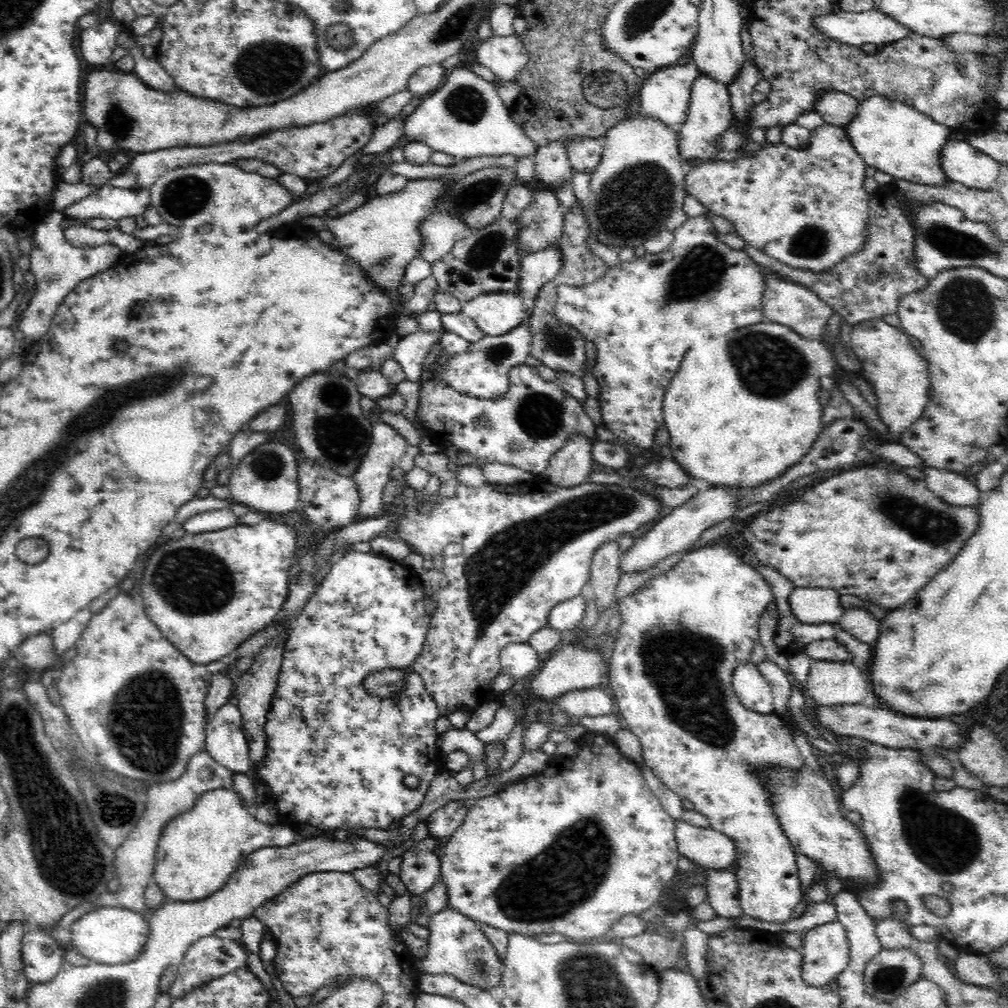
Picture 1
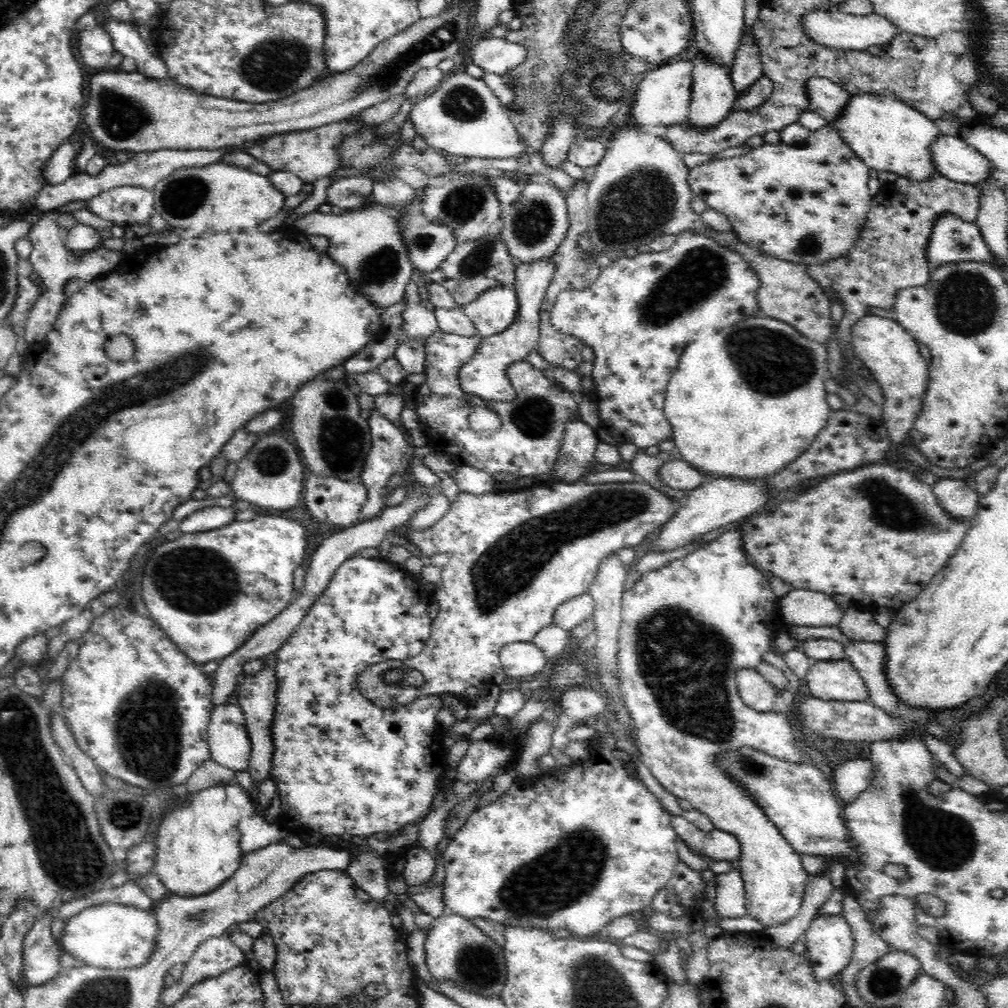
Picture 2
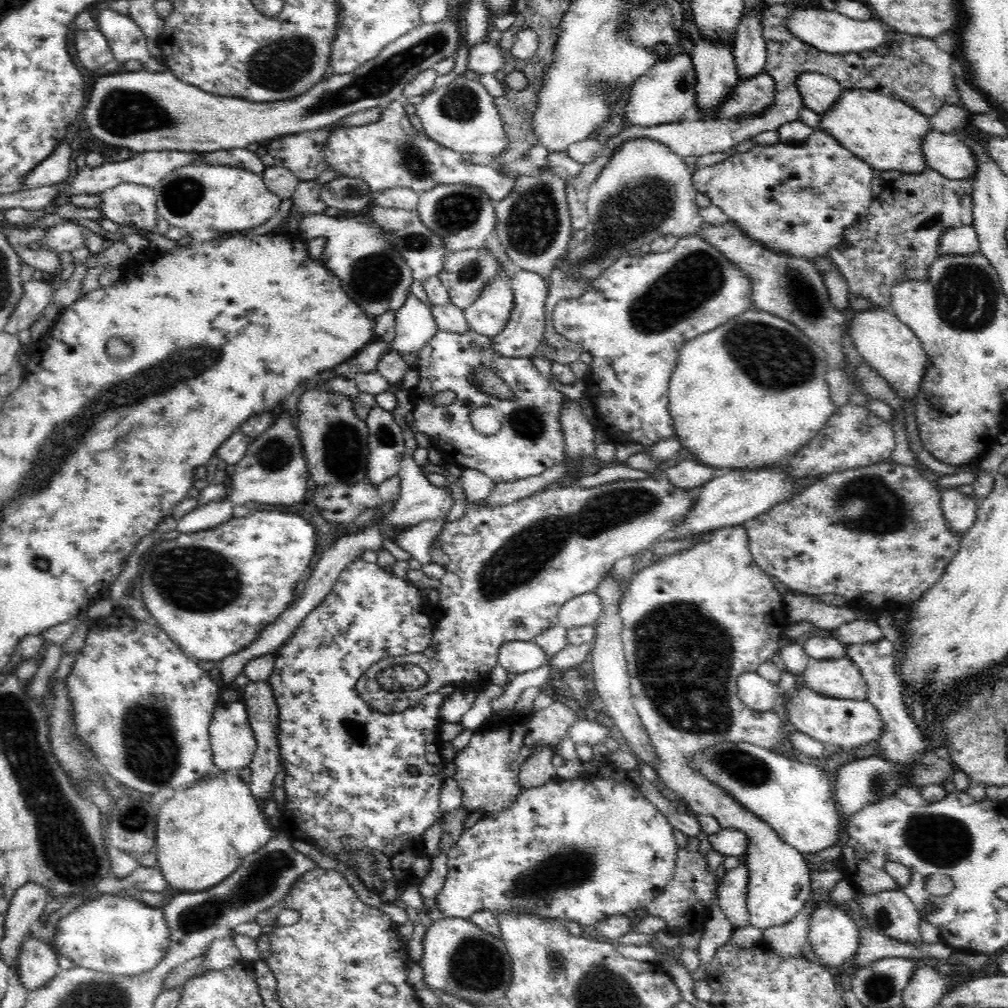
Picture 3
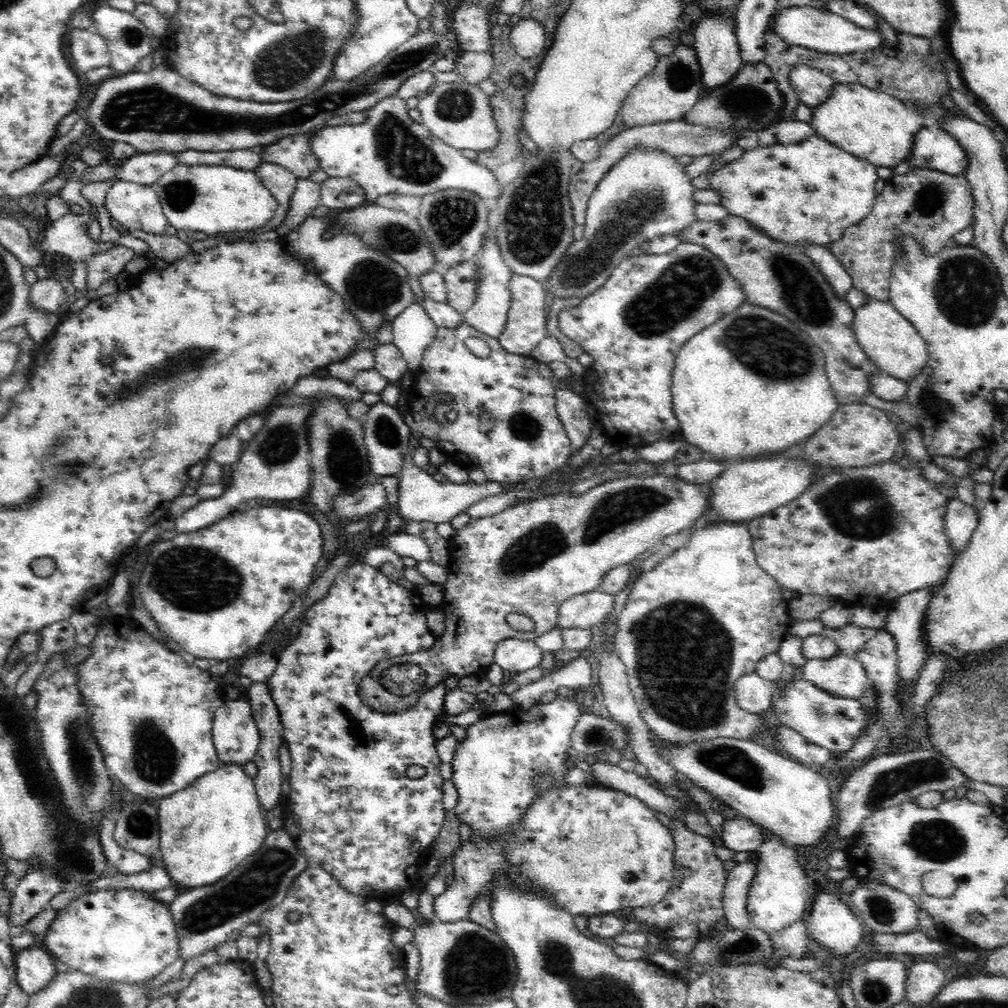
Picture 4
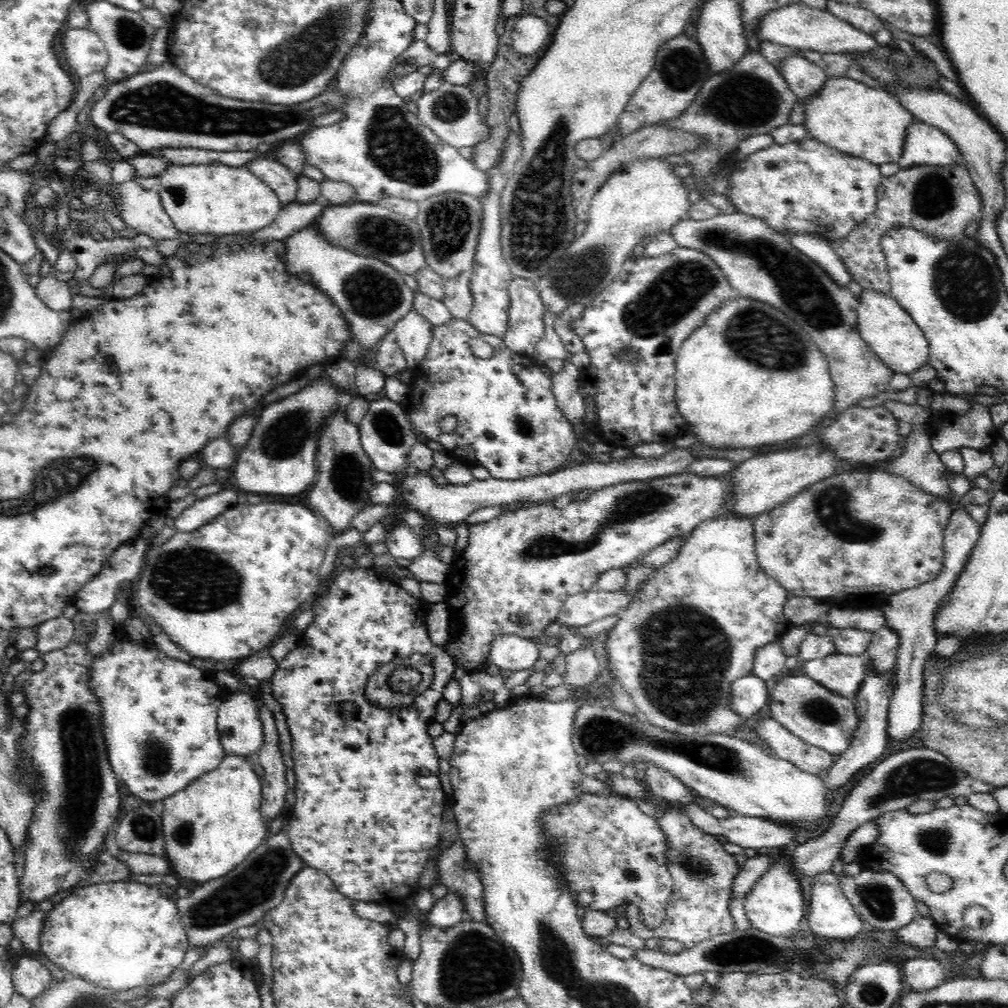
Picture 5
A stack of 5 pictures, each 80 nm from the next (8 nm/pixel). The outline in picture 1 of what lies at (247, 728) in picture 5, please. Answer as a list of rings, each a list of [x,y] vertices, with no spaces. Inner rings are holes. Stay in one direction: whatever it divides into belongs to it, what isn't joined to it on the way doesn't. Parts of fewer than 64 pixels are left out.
[[[224,703],[205,728],[206,748],[212,758],[235,773],[248,772],[251,766],[250,747],[242,730],[238,705]]]

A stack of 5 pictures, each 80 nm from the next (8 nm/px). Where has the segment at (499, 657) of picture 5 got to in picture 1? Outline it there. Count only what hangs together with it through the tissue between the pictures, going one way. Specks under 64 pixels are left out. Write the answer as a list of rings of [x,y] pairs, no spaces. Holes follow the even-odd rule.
[[[512,643],[501,649],[502,672],[520,681],[527,681],[537,673],[541,662],[530,643]]]

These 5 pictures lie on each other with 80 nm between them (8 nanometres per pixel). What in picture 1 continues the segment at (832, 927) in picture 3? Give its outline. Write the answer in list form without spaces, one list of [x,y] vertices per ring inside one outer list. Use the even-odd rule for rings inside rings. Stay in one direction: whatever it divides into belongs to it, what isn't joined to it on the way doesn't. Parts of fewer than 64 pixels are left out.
[[[838,920],[816,926],[803,934],[803,979],[812,986],[826,986],[838,978],[851,960],[850,942]]]

